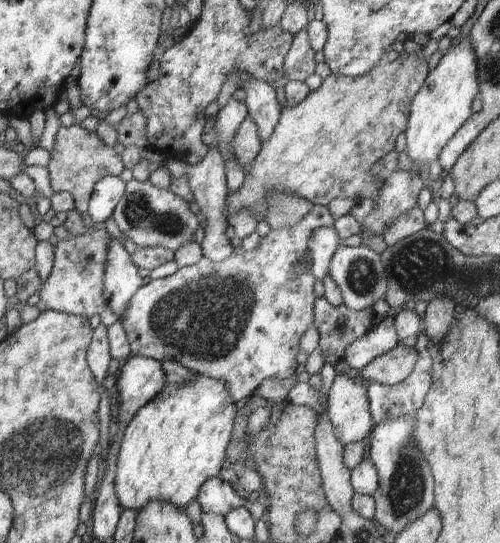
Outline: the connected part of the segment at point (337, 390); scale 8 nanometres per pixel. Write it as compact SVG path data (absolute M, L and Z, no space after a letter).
M337 374L328 392L327 415L343 446L351 442L367 442L373 429L366 388L364 380L350 380L344 374Z

